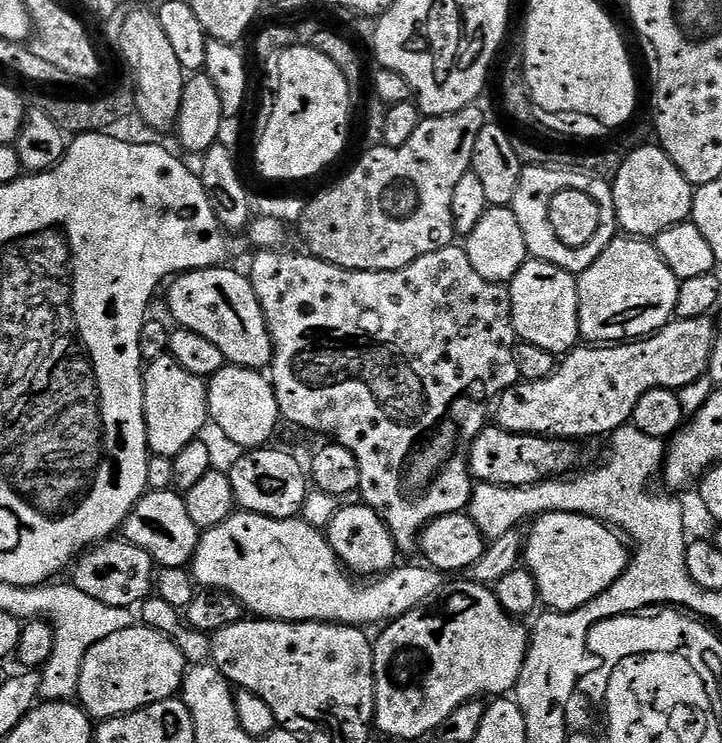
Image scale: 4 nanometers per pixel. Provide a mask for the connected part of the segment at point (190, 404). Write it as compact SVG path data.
M167 355L151 361L143 369L144 373L144 417L146 418L146 438L148 450L153 456L178 455L190 442L194 442L203 432L204 427L209 427L208 415L208 386L201 377L190 374L190 370L182 370L173 356Z

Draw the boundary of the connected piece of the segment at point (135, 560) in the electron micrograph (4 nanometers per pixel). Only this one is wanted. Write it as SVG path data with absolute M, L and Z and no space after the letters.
M113 538L87 549L75 561L71 569L73 572L70 583L82 594L90 594L90 598L98 598L98 602L106 602L110 606L119 608L135 609L153 595L152 568L154 569L154 562L150 554L146 554L146 550L123 539Z

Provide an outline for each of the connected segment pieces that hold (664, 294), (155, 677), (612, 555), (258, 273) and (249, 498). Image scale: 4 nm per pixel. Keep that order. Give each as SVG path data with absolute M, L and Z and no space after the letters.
M621 235L612 240L602 255L581 272L584 273L578 276L578 318L580 335L589 345L607 346L639 340L664 328L675 317L681 280L674 270L670 270L670 266L666 266L651 239Z
M143 626L118 630L118 634L110 634L110 638L98 642L86 654L82 662L78 700L93 721L113 720L116 716L125 716L151 704L173 699L181 691L185 671L182 650L178 650L176 641L169 636Z
M546 512L543 516L535 517L530 527L532 533L527 533L522 560L532 573L541 601L545 605L548 603L547 607L553 612L577 612L579 608L601 596L628 568L629 545L624 545L619 540L621 537L602 520L580 516L577 512Z
M449 246L426 254L410 266L393 272L351 272L328 264L311 254L299 256L296 252L285 250L260 250L252 260L250 279L254 294L262 306L266 326L272 335L272 363L270 379L272 389L278 398L280 415L285 421L297 424L300 428L309 428L312 432L321 432L335 443L346 446L354 458L358 458L360 471L359 499L375 510L392 531L392 537L401 553L417 547L418 537L431 520L446 514L464 512L472 498L474 481L468 471L468 451L472 449L474 438L489 423L490 405L497 396L502 395L510 386L520 380L520 371L516 361L518 337L512 325L512 293L504 284L482 278L474 270L467 251L463 247Z
M261 446L245 451L227 469L230 486L234 486L234 498L245 512L253 512L266 518L294 520L301 515L310 492L310 476L288 452L273 446Z

